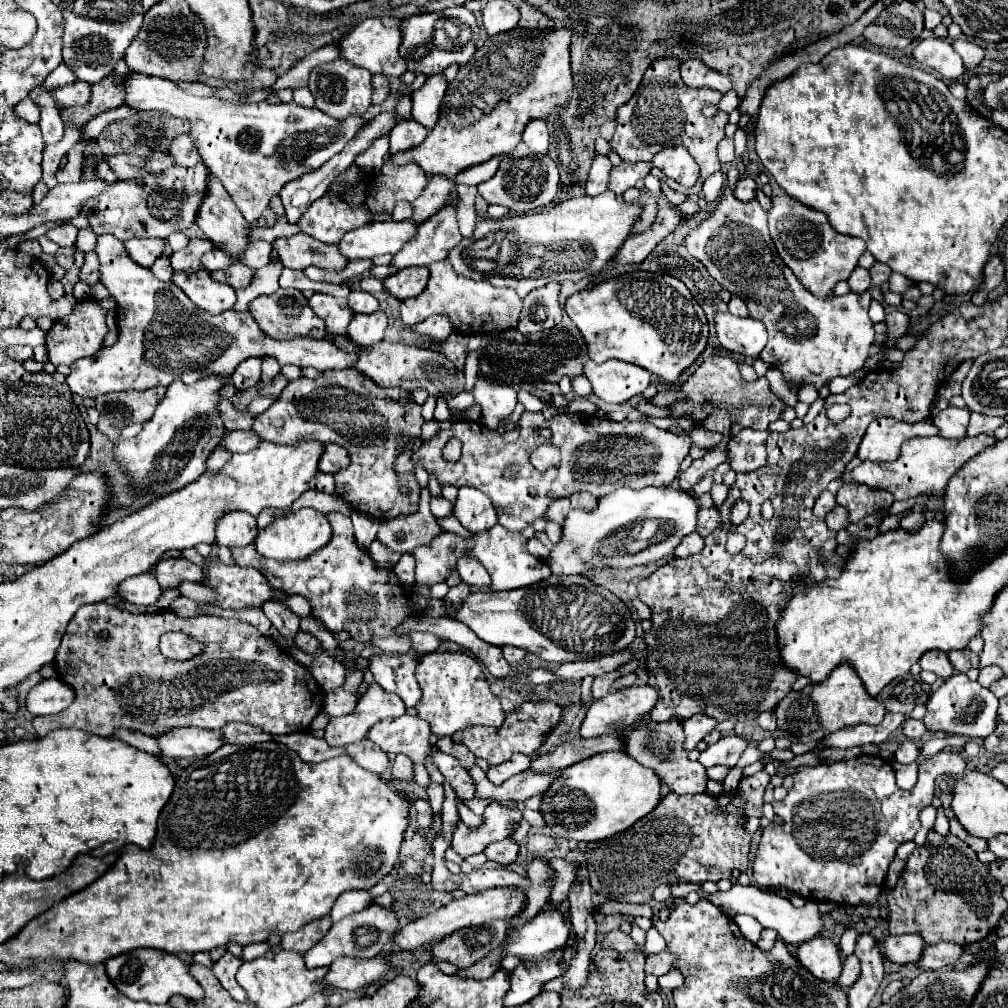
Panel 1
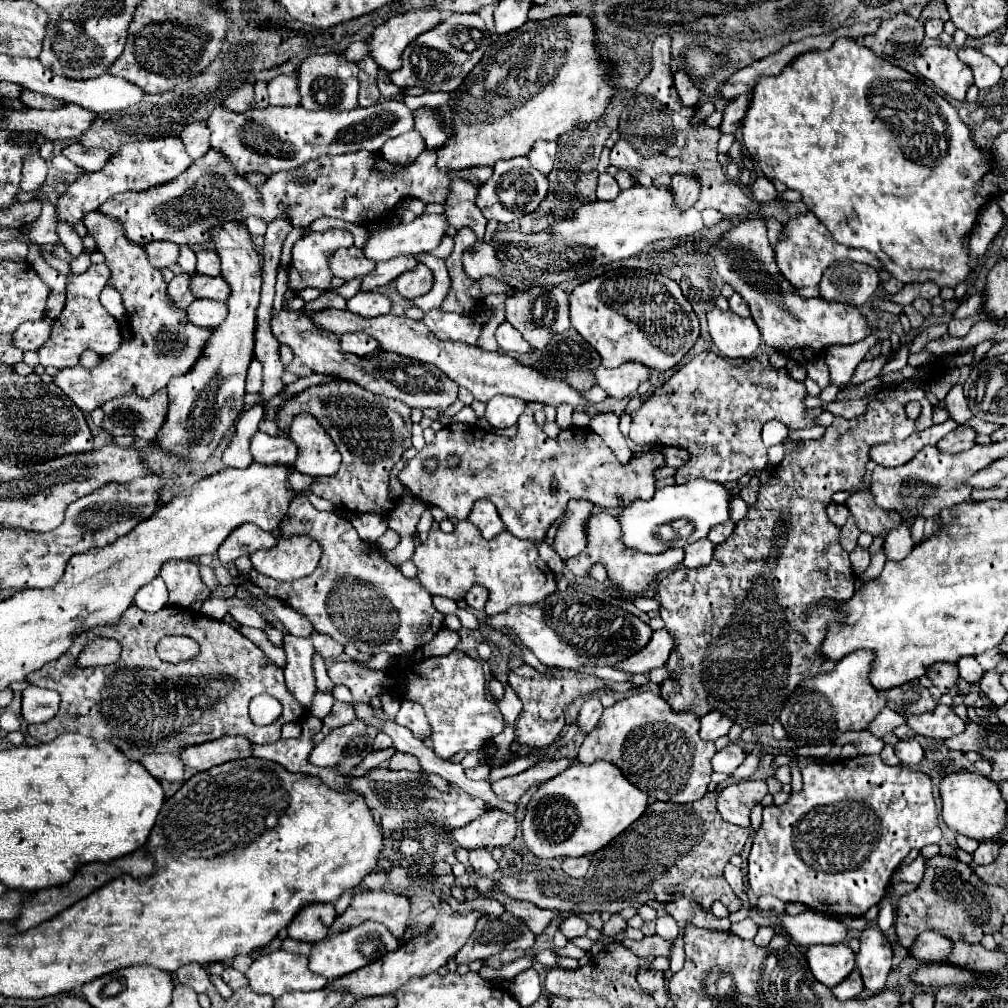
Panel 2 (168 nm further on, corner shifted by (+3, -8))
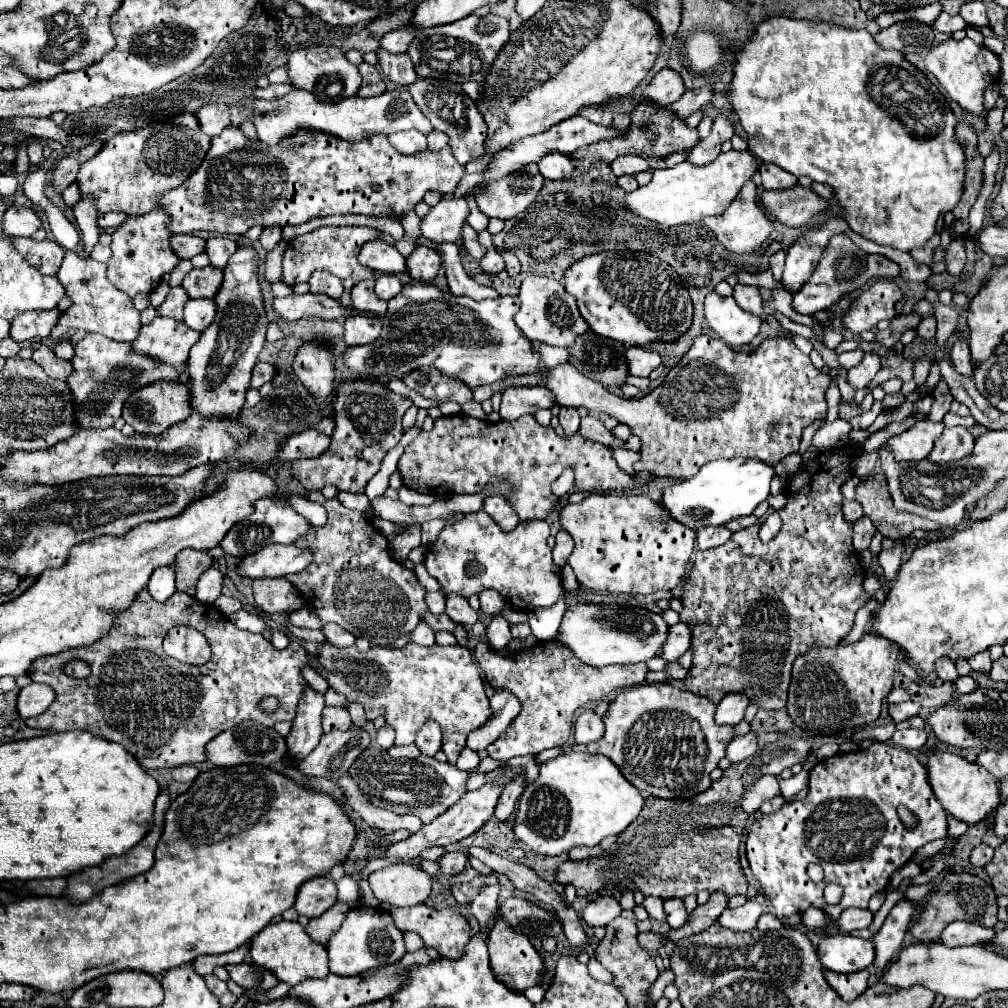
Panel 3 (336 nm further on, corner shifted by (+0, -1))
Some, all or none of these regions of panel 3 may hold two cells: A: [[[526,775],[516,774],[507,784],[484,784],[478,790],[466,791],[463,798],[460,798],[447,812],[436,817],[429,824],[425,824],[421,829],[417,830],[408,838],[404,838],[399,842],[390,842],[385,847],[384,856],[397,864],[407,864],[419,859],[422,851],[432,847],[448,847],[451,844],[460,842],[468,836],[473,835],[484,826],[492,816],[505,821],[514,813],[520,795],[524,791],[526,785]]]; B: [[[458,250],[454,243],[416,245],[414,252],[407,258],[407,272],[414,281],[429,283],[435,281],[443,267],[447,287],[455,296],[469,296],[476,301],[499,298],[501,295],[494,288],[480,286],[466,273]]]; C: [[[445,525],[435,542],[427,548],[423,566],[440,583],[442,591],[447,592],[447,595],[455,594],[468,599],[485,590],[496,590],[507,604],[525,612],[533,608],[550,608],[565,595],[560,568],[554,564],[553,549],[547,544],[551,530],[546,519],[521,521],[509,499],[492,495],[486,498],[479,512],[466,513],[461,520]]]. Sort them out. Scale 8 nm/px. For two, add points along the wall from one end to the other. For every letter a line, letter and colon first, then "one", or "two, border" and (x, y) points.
A: two, border (503, 785), (497, 800), (493, 815)
B: two, border (429, 246), (440, 254), (443, 266)
C: two, border (481, 510), (506, 531), (511, 530), (521, 521)

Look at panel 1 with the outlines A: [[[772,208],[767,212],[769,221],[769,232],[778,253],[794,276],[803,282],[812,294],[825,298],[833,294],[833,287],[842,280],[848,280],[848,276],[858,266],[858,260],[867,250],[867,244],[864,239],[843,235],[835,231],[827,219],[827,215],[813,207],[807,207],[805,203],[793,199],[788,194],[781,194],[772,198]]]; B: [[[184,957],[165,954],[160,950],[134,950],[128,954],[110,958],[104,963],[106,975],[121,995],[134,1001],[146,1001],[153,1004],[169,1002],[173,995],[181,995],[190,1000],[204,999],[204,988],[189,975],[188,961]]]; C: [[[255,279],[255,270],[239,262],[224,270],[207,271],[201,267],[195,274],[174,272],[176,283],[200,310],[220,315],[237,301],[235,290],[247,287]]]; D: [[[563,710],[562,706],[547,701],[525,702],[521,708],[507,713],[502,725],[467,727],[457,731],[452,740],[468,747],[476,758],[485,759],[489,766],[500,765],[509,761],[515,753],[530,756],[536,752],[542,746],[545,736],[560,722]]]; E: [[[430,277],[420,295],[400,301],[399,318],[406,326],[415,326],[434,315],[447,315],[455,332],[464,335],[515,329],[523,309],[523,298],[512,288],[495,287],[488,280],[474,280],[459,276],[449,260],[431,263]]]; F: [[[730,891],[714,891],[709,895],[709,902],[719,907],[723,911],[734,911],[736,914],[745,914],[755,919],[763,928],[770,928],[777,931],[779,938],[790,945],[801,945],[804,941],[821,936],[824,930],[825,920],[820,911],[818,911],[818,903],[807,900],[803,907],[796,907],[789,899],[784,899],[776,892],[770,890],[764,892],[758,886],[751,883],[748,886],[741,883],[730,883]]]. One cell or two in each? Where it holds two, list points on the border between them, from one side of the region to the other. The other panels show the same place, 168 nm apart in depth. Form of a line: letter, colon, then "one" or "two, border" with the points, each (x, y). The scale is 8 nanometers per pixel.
A: one
B: one
C: two, border (211, 272), (209, 274), (215, 280), (223, 282), (234, 290)
D: one
E: one
F: one

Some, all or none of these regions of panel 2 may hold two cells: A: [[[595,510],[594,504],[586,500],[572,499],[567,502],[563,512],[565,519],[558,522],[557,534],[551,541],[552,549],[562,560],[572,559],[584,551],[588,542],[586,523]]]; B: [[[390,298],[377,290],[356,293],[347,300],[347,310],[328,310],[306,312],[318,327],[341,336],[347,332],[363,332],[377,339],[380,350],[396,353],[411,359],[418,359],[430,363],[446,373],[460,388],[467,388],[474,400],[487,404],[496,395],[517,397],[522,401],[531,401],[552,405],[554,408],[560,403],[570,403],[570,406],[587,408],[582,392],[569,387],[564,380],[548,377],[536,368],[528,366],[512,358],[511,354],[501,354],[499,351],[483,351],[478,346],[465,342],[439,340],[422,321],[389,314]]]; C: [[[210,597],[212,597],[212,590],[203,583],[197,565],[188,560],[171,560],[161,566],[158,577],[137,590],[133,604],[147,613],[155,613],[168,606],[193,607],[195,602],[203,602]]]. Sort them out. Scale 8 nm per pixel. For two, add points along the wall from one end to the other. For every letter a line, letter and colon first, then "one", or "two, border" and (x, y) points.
A: one
B: two, border (347, 310), (366, 317), (388, 314)
C: two, border (160, 575), (167, 589), (169, 605)

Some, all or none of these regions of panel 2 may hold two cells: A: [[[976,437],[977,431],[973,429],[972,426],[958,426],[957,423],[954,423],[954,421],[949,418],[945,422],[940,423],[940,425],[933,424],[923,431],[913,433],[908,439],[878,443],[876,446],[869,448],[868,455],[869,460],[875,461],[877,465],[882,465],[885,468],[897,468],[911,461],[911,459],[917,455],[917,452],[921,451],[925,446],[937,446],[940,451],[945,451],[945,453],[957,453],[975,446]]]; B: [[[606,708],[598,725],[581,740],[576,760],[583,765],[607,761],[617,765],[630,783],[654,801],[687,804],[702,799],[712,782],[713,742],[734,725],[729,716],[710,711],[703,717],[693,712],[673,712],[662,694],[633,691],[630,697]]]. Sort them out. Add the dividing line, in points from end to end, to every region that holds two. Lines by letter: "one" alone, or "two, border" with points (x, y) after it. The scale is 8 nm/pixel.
A: two, border (958, 426), (950, 430), (936, 445)
B: two, border (700, 718), (697, 733), (702, 739), (712, 742)

